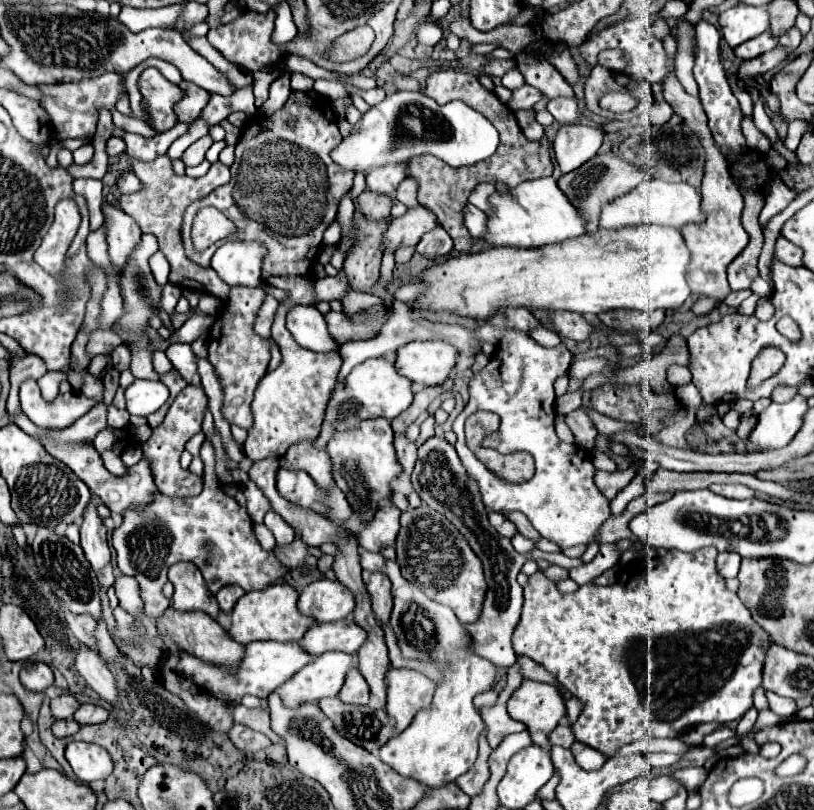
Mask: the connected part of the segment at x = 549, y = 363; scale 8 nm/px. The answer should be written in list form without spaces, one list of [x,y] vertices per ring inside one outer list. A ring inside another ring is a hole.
[[[507,330],[499,342],[495,360],[469,380],[469,402],[465,410],[455,418],[453,432],[457,434],[455,450],[467,468],[469,476],[477,480],[483,504],[493,512],[523,512],[533,528],[547,540],[555,542],[559,548],[569,548],[577,544],[597,542],[599,528],[611,516],[609,500],[599,492],[593,482],[595,466],[587,450],[561,442],[555,434],[555,394],[553,382],[565,376],[571,364],[571,352],[565,344],[555,348],[543,348],[531,340],[525,332]],[[479,410],[489,410],[501,416],[501,426],[495,434],[485,438],[489,448],[501,454],[511,454],[525,450],[535,458],[535,480],[525,480],[519,484],[509,484],[507,480],[495,476],[487,466],[475,458],[475,454],[465,444],[463,424],[469,414]]]

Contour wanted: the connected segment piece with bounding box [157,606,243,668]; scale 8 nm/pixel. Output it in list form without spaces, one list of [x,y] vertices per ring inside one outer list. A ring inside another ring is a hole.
[[[169,606],[163,612],[163,616],[157,618],[157,630],[163,640],[171,638],[179,650],[193,654],[201,660],[225,666],[225,668],[233,668],[243,656],[243,646],[239,646],[235,640],[231,640],[227,636],[227,632],[205,612],[179,612]]]

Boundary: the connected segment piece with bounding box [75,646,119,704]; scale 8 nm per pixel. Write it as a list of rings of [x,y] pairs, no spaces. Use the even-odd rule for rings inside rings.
[[[79,646],[75,652],[75,668],[103,700],[107,700],[109,704],[117,704],[119,690],[99,652],[87,646]]]

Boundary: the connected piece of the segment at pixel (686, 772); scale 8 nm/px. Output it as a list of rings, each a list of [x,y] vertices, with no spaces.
[[[690,766],[676,770],[672,776],[685,784],[687,792],[691,792],[697,791],[701,787],[708,776],[708,772],[704,767]]]

